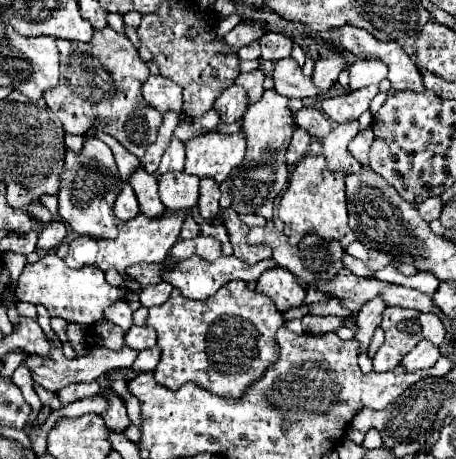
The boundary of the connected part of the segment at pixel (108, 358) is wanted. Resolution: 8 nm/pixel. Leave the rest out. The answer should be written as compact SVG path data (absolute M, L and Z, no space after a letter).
M54 346L54 354L50 354L50 358L42 358L42 356L36 356L34 354L34 356L28 356L26 358L26 364L32 370L32 376L34 376L34 380L40 386L44 386L50 392L58 392L60 388L70 386L70 384L76 384L76 382L92 382L92 380L98 380L108 370L114 370L114 368L130 368L136 356L138 356L138 352L136 350L130 350L128 346L124 346L120 352L112 352L108 348L98 348L96 346L92 350L92 354L80 356L80 358L74 358L74 360L68 360L62 354L62 350L58 350Z

